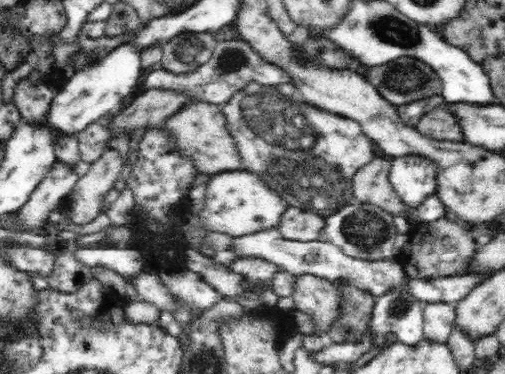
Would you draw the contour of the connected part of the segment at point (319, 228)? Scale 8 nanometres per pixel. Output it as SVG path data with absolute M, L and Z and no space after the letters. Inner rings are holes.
M293 206L282 213L277 225L285 239L293 241L317 241L323 232L325 219L321 216Z

